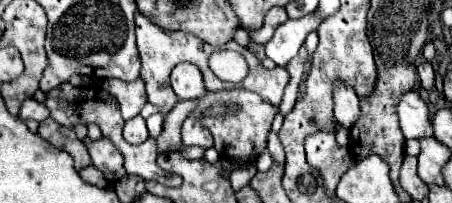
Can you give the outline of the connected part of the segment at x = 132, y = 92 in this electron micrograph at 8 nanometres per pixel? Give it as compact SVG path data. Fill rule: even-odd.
M138 77L136 81L120 81L120 79L104 79L102 87L114 95L120 103L120 111L122 117L128 121L132 117L136 117L140 113L140 109L146 103L146 89L144 89L144 81Z

